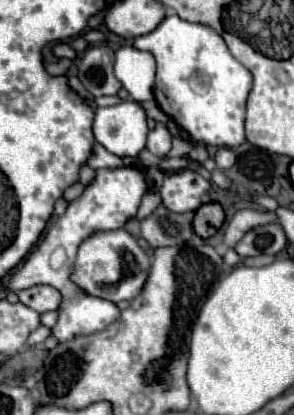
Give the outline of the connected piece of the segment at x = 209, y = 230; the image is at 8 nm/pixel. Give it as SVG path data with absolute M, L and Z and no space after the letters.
M208 202L208 204L202 204L196 214L194 214L194 220L192 220L192 226L194 226L194 232L200 236L200 238L210 238L214 236L220 226L224 224L224 210L220 204L216 202Z

